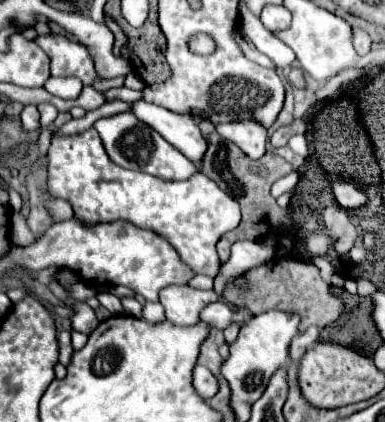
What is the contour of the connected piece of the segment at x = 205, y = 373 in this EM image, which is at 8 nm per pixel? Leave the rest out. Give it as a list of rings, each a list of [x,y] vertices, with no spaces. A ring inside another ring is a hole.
[[[202,365],[194,367],[194,387],[204,399],[212,399],[218,393],[218,379]]]

